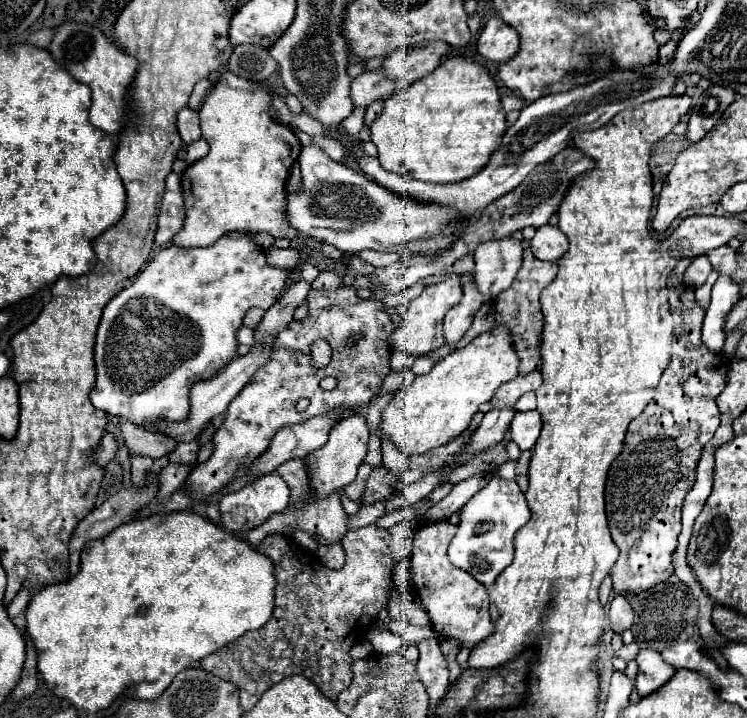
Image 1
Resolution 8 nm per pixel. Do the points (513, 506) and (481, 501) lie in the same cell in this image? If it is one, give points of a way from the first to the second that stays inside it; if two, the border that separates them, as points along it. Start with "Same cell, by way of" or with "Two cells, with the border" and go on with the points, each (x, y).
Same cell, by way of (486, 506)

